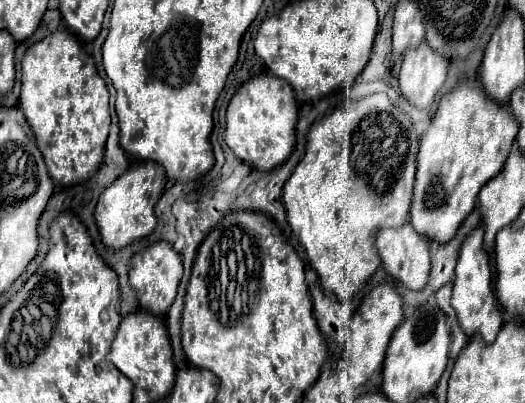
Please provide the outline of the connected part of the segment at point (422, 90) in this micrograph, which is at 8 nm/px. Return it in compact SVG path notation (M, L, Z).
M426 40L416 50L406 50L400 68L402 96L418 108L432 106L436 92L446 80L446 70L448 58L436 54Z

